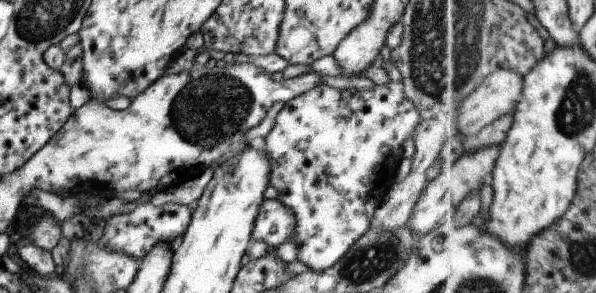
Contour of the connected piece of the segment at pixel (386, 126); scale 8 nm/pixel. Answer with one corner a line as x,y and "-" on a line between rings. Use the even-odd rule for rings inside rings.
391,80
388,84
376,84
372,85
372,88
368,90
358,90
356,88
351,89
336,89
331,88
328,85
318,84
316,88
312,88
310,92
304,92
302,96
293,98
288,102
285,102
284,107
276,116
274,127
263,141
260,141
261,146
264,148
264,154
270,162
270,186
274,186
278,190
277,199
280,203
284,204
286,208
290,208
296,216
296,230
292,234
292,240
296,242
298,246
298,260
308,266
310,271
320,271
334,266
342,256
352,248
352,244
366,234
368,228
371,226
371,220
373,219
375,210
379,207
383,196
389,190
389,188
395,183
395,177
397,174
397,168
400,160
403,157
402,144
413,136
416,126
420,124
422,116
418,112
418,108
414,106
414,102
410,102
404,94
404,87
402,81
394,82

